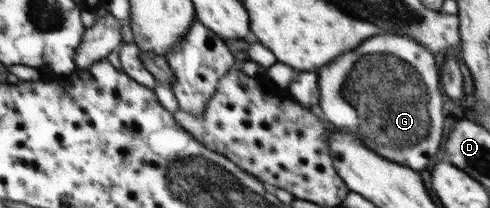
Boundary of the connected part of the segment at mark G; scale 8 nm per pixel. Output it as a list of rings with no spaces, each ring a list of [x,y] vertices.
[[[382,33],[369,37],[357,49],[339,55],[333,63],[325,64],[317,71],[321,117],[331,126],[355,134],[363,145],[389,161],[415,171],[421,171],[423,165],[432,167],[438,161],[437,149],[443,139],[441,135],[445,119],[442,111],[443,93],[439,89],[440,71],[435,63],[435,57],[427,46],[413,41],[407,34]]]

